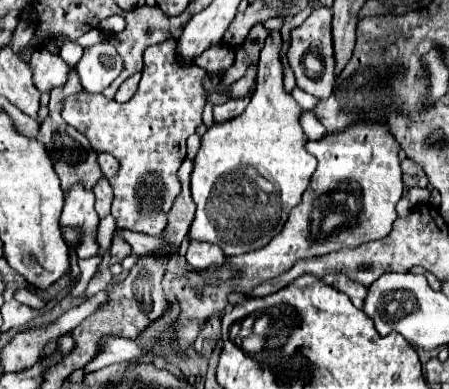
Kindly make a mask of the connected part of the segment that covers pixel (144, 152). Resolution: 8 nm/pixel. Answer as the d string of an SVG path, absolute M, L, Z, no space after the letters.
M173 39L147 47L143 59L145 59L143 79L139 83L139 91L135 93L135 97L131 97L127 103L117 103L115 99L107 99L101 93L95 95L83 91L79 95L71 95L65 99L63 119L79 133L83 133L95 151L107 151L119 161L121 165L119 173L113 179L109 179L115 193L111 215L117 219L117 227L141 231L147 235L161 235L167 225L167 211L171 209L173 199L179 195L177 169L185 159L185 141L201 125L201 113L205 107L203 79L207 77L207 71L197 65L181 69L175 61Z

